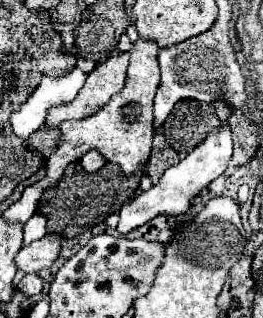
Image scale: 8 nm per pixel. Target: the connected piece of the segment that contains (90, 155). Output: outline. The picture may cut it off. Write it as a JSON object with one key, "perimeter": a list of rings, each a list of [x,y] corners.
{"perimeter":[[[91,150],[91,152],[87,152],[87,154],[81,158],[81,164],[83,164],[83,168],[85,168],[87,172],[97,172],[97,170],[105,164],[105,158],[101,158],[99,152]]]}

